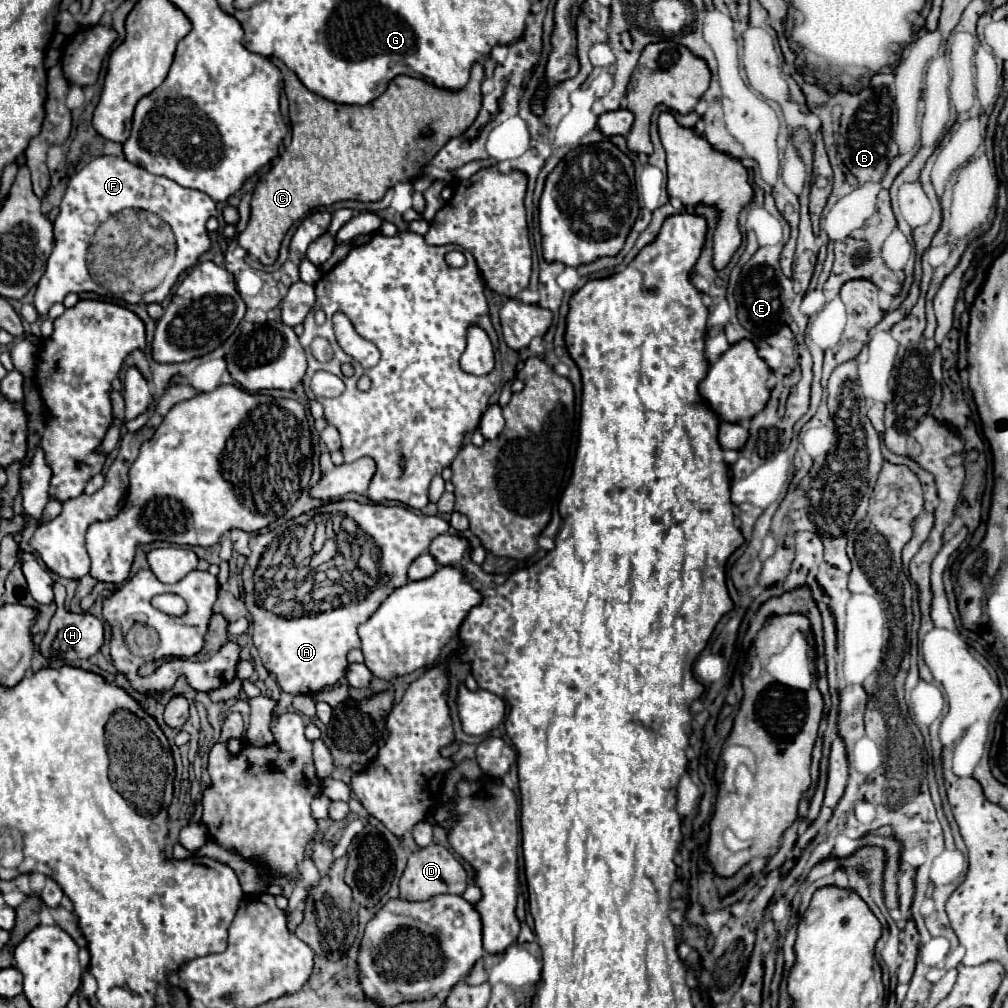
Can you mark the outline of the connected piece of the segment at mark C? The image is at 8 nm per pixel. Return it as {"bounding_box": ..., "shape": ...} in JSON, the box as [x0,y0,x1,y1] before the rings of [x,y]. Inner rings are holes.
{"bounding_box":[239,64,483,266],"shape":[[[475,64],[471,68],[471,78],[467,86],[459,92],[447,92],[433,84],[427,84],[419,78],[399,76],[395,78],[387,92],[375,98],[367,106],[347,106],[333,104],[317,94],[309,92],[299,78],[281,66],[285,80],[285,94],[289,100],[289,118],[293,126],[293,142],[287,146],[271,170],[263,174],[255,186],[251,200],[251,220],[243,234],[239,234],[239,246],[253,254],[261,264],[269,266],[277,260],[283,236],[295,220],[311,212],[313,208],[331,206],[341,200],[359,200],[359,202],[377,202],[383,194],[393,188],[397,182],[407,182],[417,176],[417,152],[439,152],[451,138],[461,136],[475,122],[481,108],[481,82],[483,66]]]}

